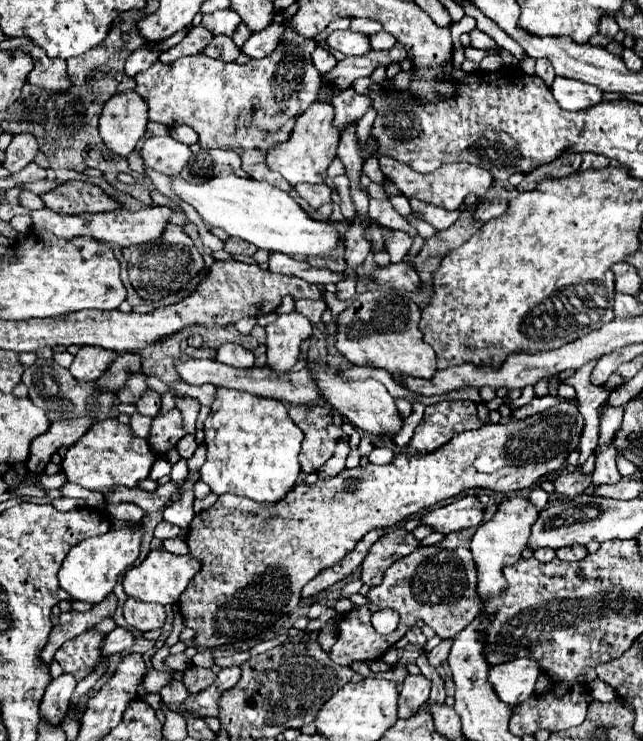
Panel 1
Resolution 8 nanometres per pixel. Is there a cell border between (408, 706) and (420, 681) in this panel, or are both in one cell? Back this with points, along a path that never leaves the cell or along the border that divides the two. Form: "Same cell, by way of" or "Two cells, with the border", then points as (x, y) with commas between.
Same cell, by way of (416, 694)

